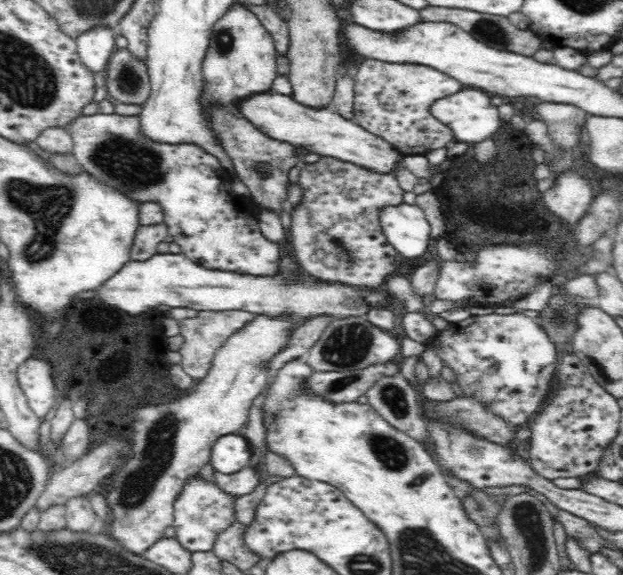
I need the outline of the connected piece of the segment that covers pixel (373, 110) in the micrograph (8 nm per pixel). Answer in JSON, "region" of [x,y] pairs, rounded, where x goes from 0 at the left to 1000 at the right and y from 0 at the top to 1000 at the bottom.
{"region":[[[578,101],[565,130],[570,137],[570,212],[620,242],[647,270],[684,270],[729,245],[726,224],[690,198],[689,184],[693,174],[745,157],[748,150],[738,141],[692,115],[613,108],[597,101]]]}

